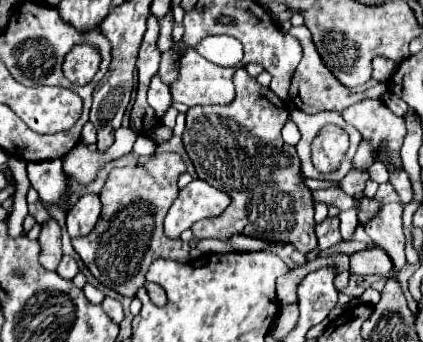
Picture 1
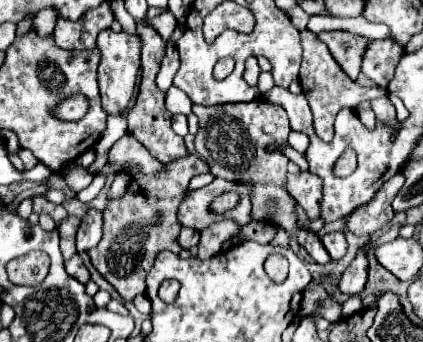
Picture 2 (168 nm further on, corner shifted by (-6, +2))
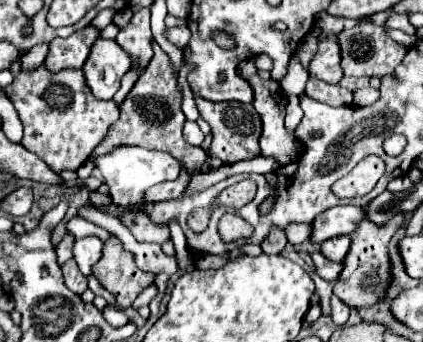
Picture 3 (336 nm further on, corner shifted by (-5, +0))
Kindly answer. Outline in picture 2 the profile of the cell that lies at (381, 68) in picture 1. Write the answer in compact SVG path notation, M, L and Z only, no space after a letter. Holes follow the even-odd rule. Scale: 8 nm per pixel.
M390 39L368 41L368 47L362 59L362 73L368 79L372 79L378 87L386 89L390 79L394 77L394 69L402 55L404 55L404 49Z

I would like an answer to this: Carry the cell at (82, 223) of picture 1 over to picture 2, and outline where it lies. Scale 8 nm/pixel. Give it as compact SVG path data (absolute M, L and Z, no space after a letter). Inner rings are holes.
M88 209L78 227L78 237L76 237L78 253L86 253L92 247L96 247L100 237L102 237L102 213L96 209Z

